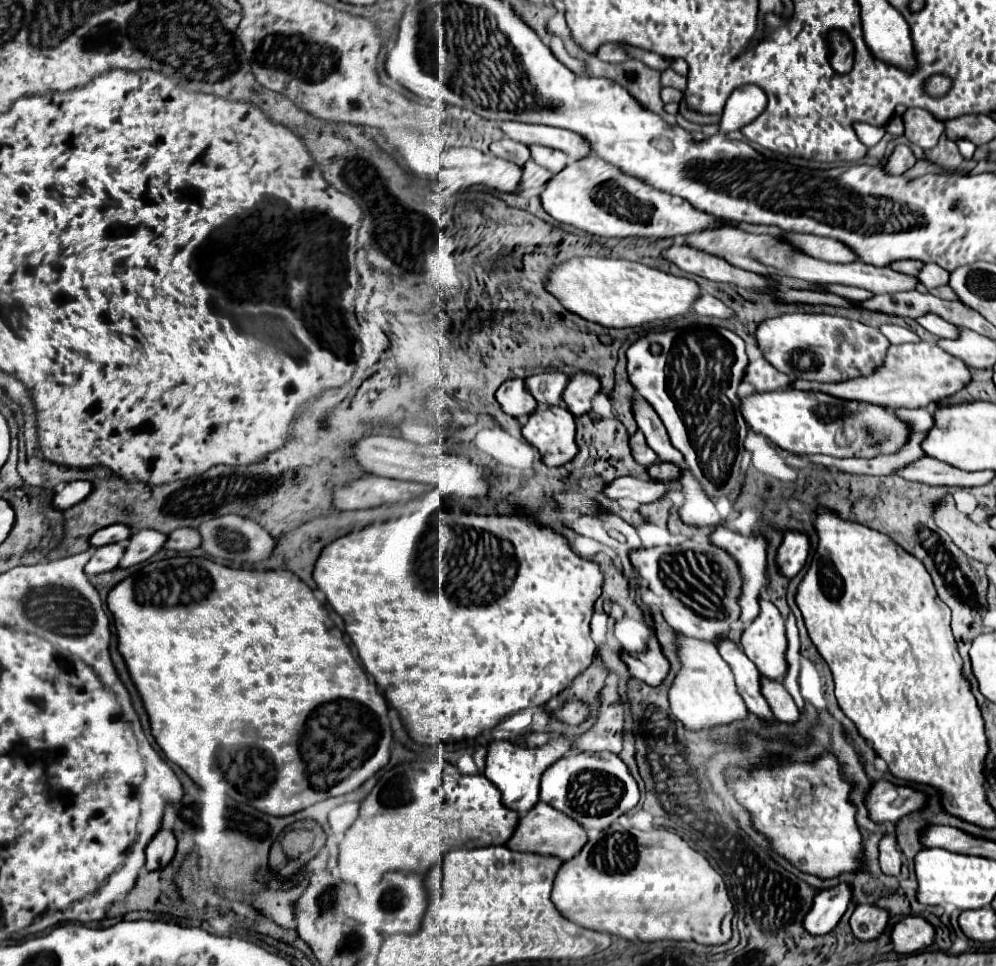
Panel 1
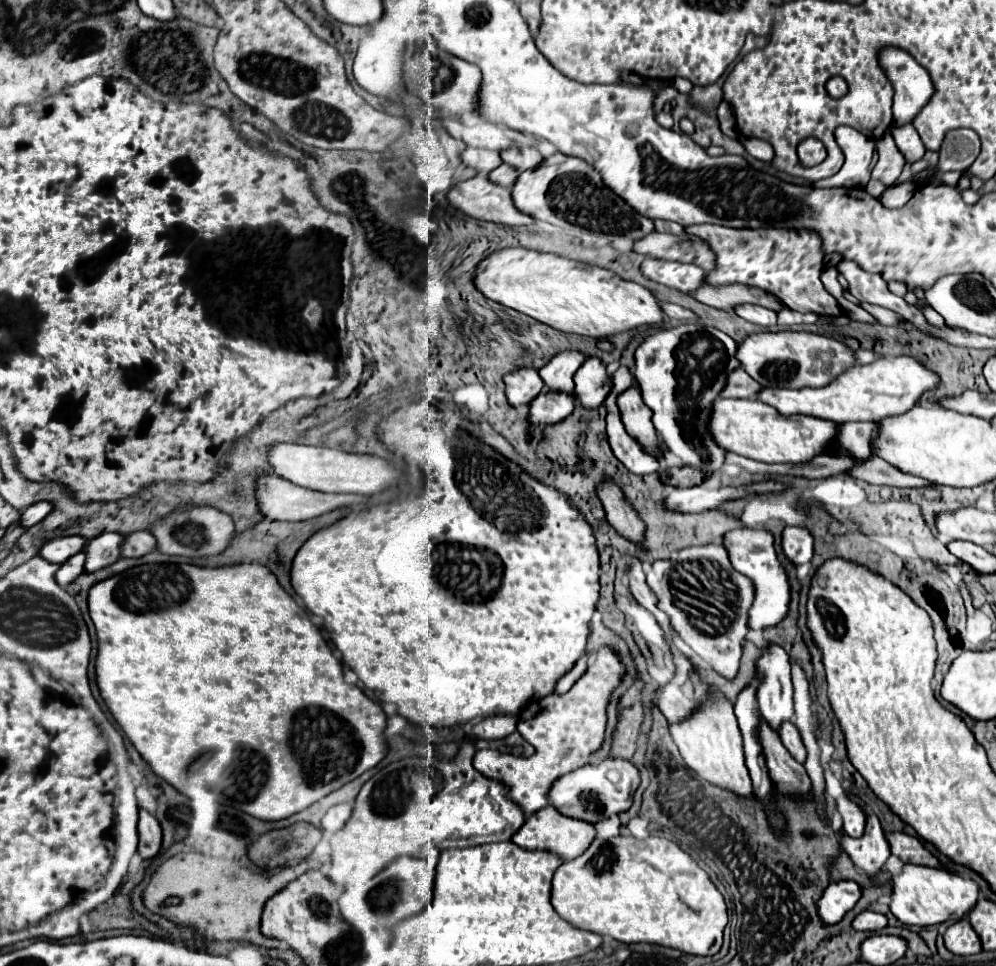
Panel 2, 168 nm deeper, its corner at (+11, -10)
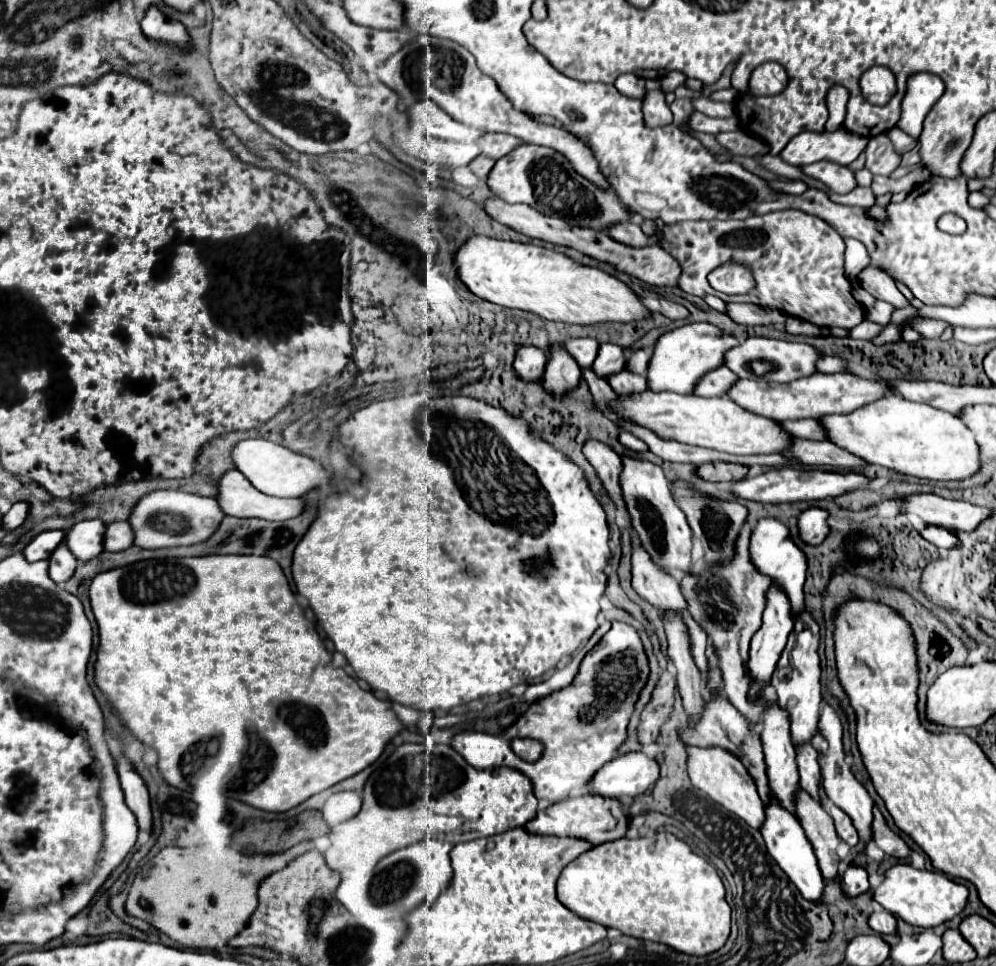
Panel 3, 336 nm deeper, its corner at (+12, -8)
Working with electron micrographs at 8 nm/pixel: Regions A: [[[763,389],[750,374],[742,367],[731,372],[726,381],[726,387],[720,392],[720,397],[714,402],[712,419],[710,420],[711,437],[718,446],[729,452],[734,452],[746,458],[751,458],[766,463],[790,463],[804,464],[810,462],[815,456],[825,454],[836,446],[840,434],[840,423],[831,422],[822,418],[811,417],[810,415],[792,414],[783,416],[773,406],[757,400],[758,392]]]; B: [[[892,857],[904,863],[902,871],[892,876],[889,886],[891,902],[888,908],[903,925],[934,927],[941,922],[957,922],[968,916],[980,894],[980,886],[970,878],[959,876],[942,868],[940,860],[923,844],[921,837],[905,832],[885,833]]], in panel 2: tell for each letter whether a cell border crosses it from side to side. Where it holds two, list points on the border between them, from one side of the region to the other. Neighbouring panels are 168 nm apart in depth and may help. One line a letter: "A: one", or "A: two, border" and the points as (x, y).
A: two, border (720, 397), (738, 398), (756, 398)
B: two, border (904, 863), (912, 862), (940, 867)

